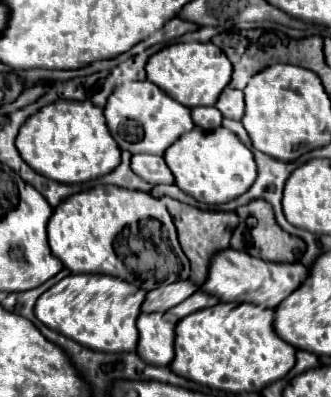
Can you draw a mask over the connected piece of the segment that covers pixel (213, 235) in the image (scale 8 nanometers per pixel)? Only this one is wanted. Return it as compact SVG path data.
M162 196L160 198L168 212L172 214L174 218L174 224L178 228L178 238L180 238L180 244L182 244L182 250L184 254L188 256L190 264L192 264L192 274L190 274L190 280L196 284L196 286L202 286L208 278L208 266L210 266L210 260L216 252L220 250L226 250L230 246L230 238L232 238L232 230L236 226L236 218L232 220L232 216L236 216L234 212L212 212L212 210L198 210L194 206L186 206L170 196Z

